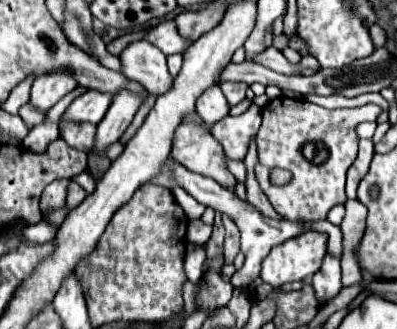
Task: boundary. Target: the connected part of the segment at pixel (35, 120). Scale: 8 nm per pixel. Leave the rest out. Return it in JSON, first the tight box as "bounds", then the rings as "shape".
{"bounds":[18,102,48,130],"shape":[[[28,102],[28,104],[24,104],[24,106],[20,108],[18,116],[24,120],[24,124],[28,126],[28,130],[32,130],[34,126],[38,126],[38,124],[44,124],[44,122],[48,120],[48,118],[46,118],[46,112],[42,112],[42,110],[34,108],[30,102]]]}

